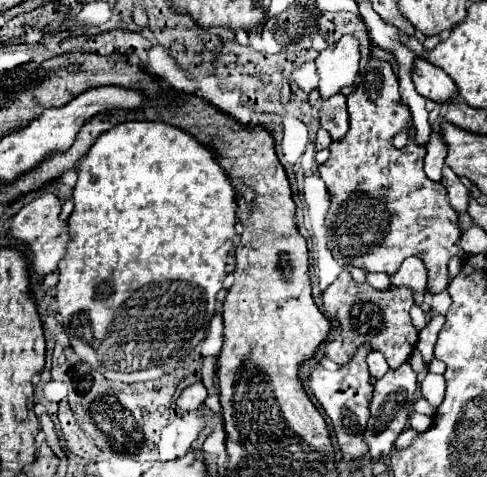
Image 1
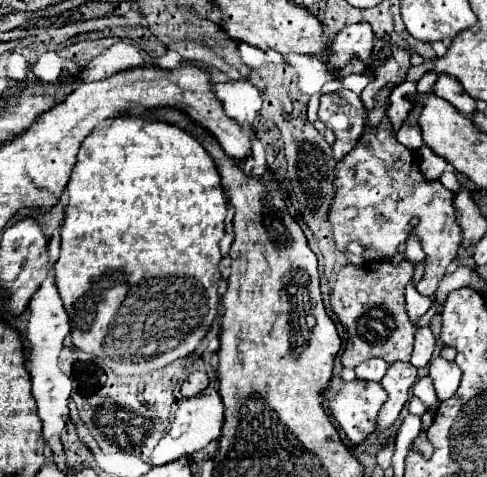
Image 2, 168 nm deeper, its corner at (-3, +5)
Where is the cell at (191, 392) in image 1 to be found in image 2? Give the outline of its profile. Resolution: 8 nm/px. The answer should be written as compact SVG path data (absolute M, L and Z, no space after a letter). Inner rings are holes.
M194 371L184 383L182 383L182 395L184 397L194 397L202 393L208 387L208 375L204 371Z

